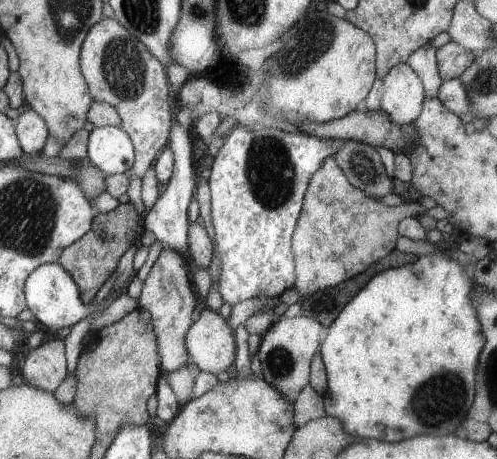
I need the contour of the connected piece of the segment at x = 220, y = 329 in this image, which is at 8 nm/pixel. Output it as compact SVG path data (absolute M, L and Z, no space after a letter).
M211 309L203 310L187 330L186 348L200 371L213 375L234 365L237 351L231 326Z

